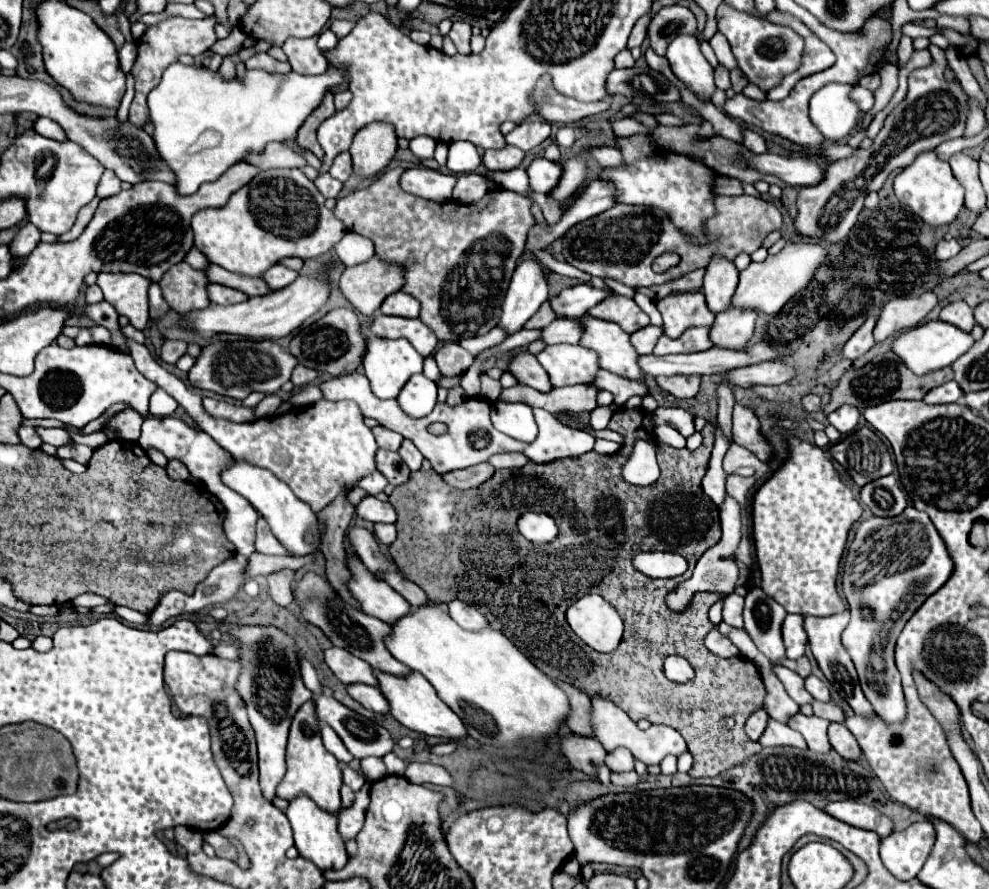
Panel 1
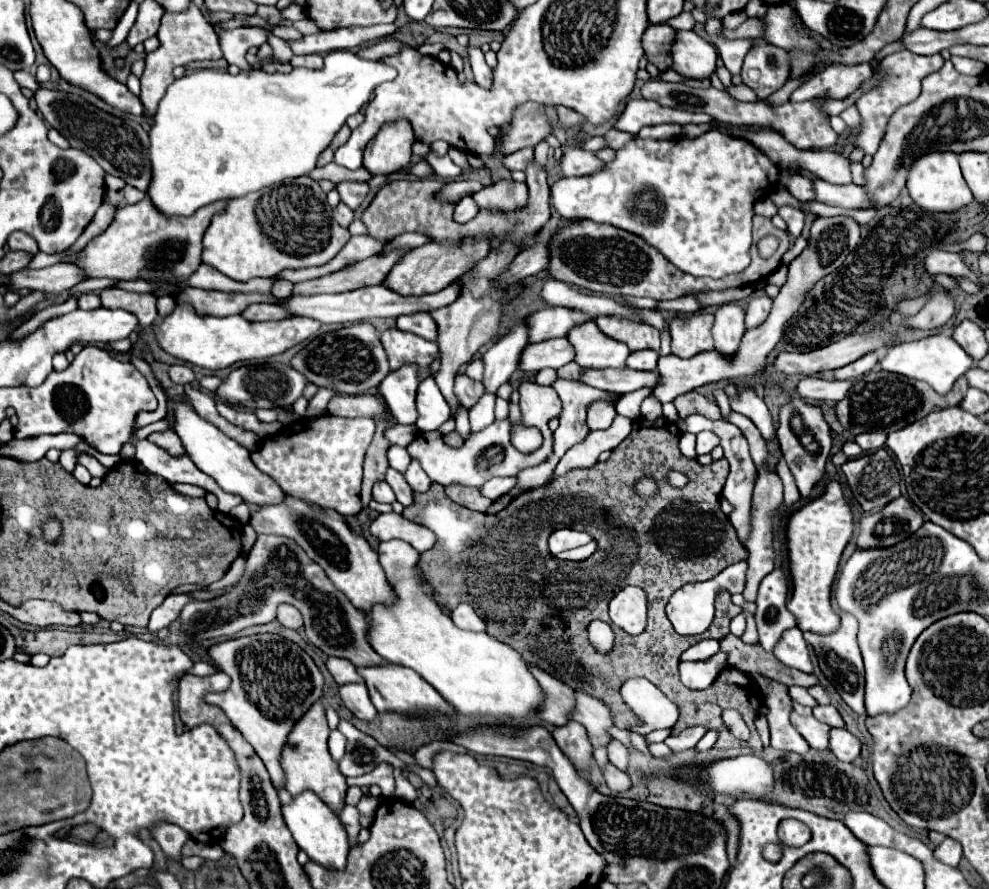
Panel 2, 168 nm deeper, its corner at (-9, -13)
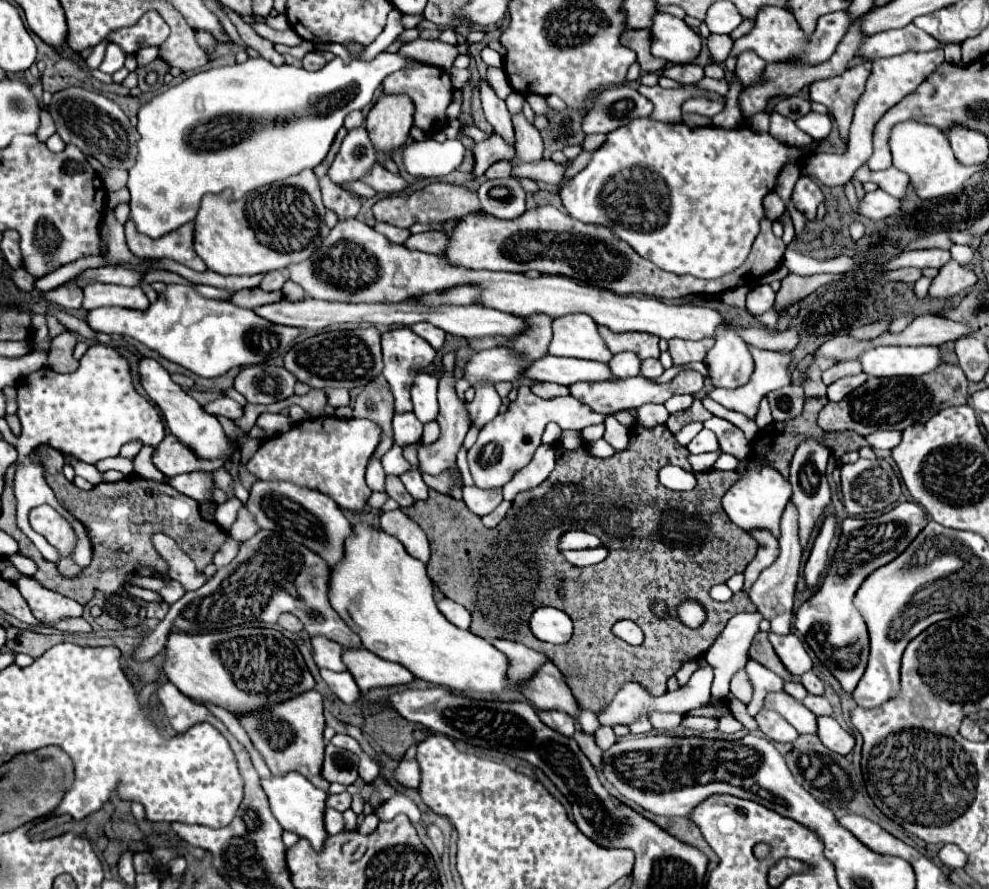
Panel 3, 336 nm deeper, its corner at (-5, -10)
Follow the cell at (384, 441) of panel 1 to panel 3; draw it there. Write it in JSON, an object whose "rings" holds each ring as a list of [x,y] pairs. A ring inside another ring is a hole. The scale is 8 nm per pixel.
{"rings":[[[392,445],[392,449],[382,457],[382,467],[390,475],[402,475],[412,465],[402,457],[402,449],[398,445]]]}

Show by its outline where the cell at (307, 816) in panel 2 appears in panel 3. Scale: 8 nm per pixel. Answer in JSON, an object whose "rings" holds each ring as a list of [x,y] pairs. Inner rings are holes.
{"rings":[[[288,773],[286,777],[272,777],[264,779],[262,787],[270,799],[270,809],[278,823],[286,829],[296,833],[298,837],[304,837],[310,841],[314,851],[322,851],[324,843],[328,839],[328,833],[324,829],[324,811],[326,811],[326,793],[318,787],[314,787],[306,777],[298,773]]]}

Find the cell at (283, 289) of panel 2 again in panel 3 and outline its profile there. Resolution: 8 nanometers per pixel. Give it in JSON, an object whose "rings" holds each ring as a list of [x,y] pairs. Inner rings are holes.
{"rings":[[[272,271],[262,279],[262,283],[258,287],[264,291],[276,291],[276,289],[282,289],[284,283],[286,283],[286,275],[282,271]]]}

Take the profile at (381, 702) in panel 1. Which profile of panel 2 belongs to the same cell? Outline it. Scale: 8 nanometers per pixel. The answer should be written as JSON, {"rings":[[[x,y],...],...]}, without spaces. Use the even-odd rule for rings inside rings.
{"rings":[[[344,684],[340,686],[340,698],[344,706],[362,720],[374,720],[378,710],[372,706],[368,690],[364,684]]]}

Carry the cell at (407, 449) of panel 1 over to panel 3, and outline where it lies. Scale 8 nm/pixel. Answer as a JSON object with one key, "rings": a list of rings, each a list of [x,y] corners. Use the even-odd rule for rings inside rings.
{"rings":[[[410,469],[406,473],[400,475],[400,481],[404,483],[406,491],[414,497],[414,499],[426,499],[428,497],[428,487],[422,479],[422,475],[416,471],[416,469]]]}

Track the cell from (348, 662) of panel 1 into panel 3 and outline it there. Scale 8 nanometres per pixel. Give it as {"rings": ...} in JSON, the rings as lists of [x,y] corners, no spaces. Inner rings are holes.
{"rings":[[[312,637],[312,649],[314,649],[314,661],[320,669],[330,671],[344,671],[346,665],[342,661],[344,649],[338,643],[332,643],[324,637]]]}

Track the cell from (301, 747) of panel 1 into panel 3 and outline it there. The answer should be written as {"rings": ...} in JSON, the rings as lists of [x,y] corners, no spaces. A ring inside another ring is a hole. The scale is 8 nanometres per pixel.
{"rings":[[[306,691],[306,695],[298,695],[288,703],[280,703],[262,713],[254,713],[238,719],[242,727],[248,731],[254,747],[262,753],[268,763],[272,775],[282,777],[292,771],[304,775],[318,789],[328,791],[330,783],[322,777],[324,763],[324,715],[322,715],[322,695],[318,691]]]}

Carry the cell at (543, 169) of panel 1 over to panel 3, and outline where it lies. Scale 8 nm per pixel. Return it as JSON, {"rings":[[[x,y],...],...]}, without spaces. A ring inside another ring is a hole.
{"rings":[[[644,117],[608,133],[604,145],[594,151],[592,161],[568,179],[558,195],[570,217],[582,223],[606,225],[660,269],[676,275],[718,279],[746,261],[752,241],[760,231],[760,219],[764,217],[762,199],[774,189],[780,169],[814,151],[816,143],[804,147],[804,151],[796,151],[794,147],[784,147],[772,135],[760,135],[748,127],[690,129],[684,123],[668,125]]]}

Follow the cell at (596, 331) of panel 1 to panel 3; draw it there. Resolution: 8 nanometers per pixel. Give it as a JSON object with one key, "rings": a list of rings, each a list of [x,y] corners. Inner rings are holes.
{"rings":[[[580,313],[564,315],[552,321],[552,343],[548,353],[556,357],[576,357],[590,361],[610,361],[614,355],[602,341],[598,325]]]}

